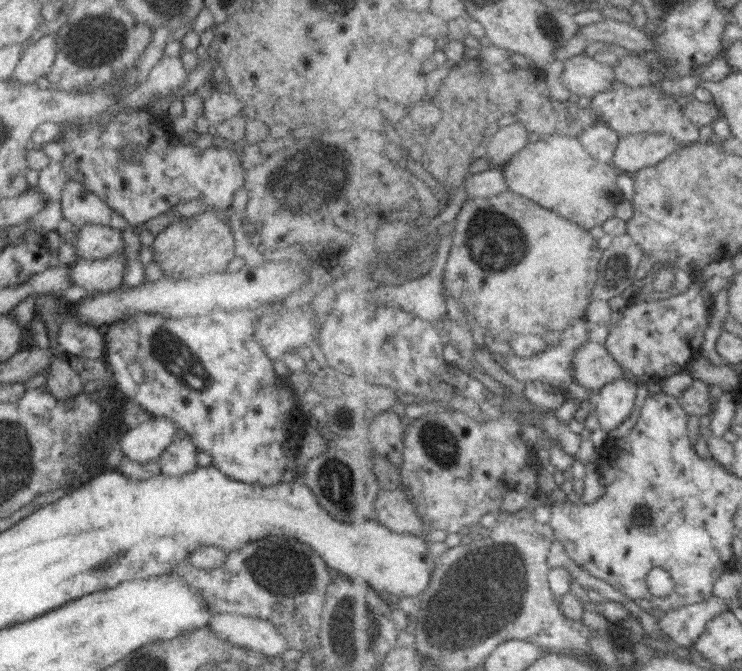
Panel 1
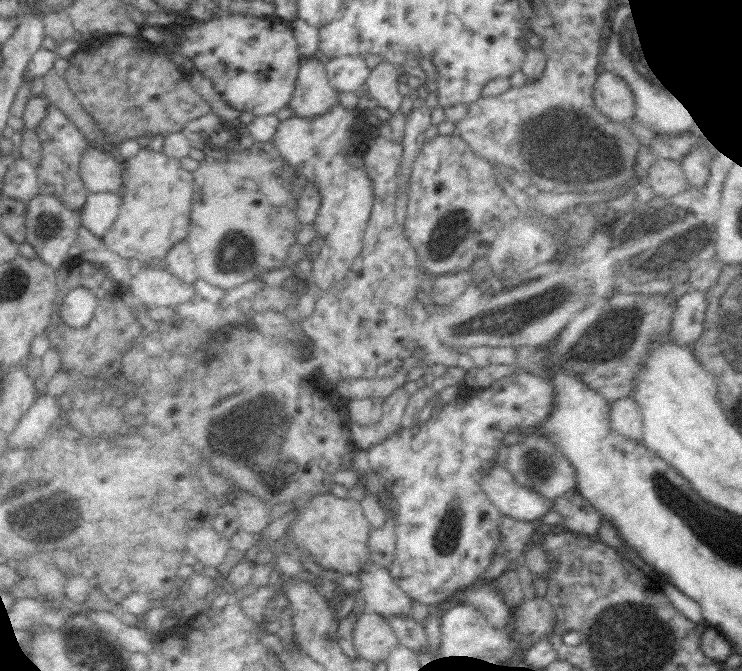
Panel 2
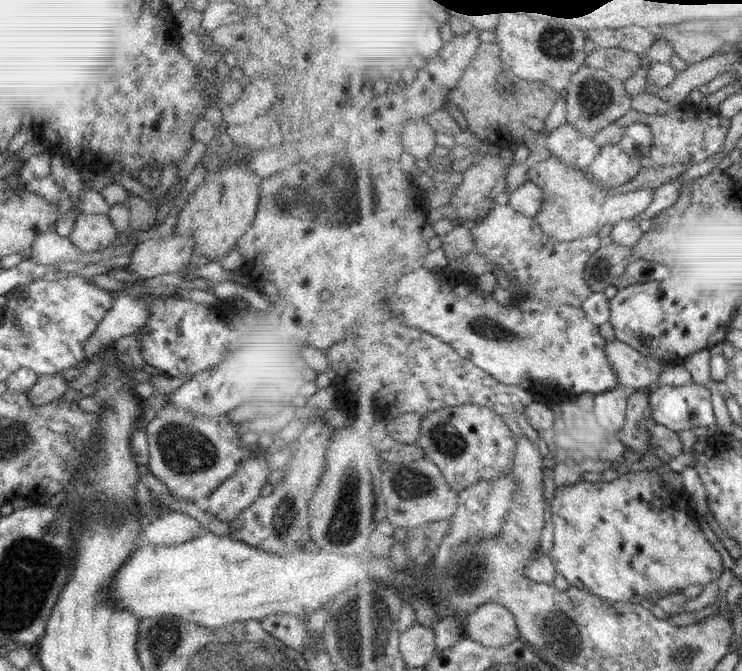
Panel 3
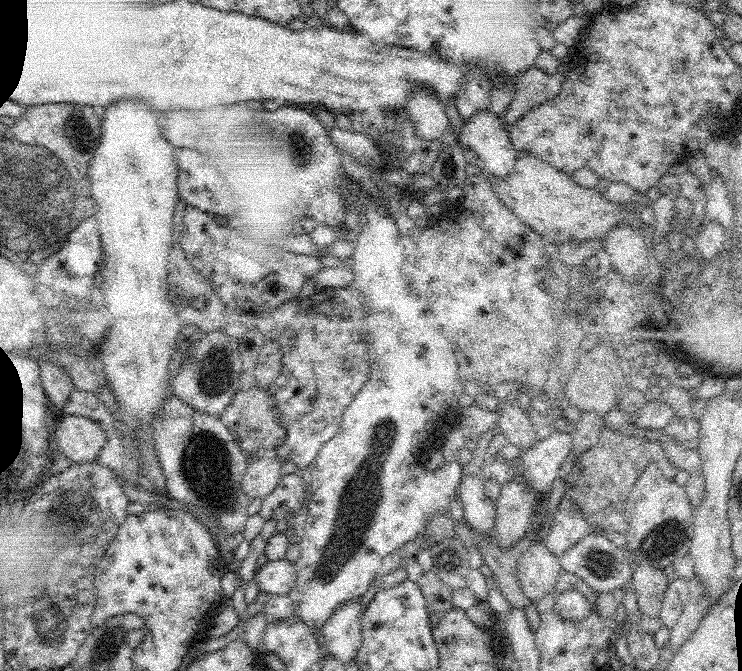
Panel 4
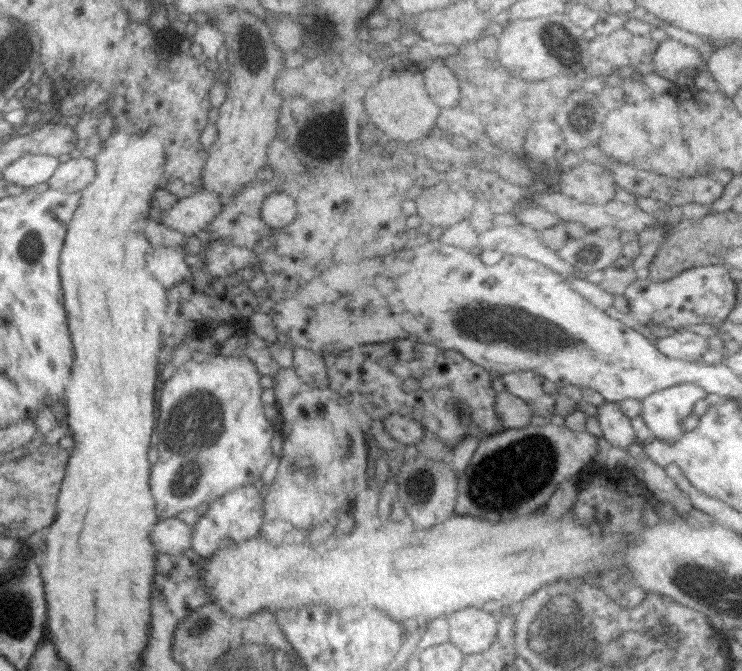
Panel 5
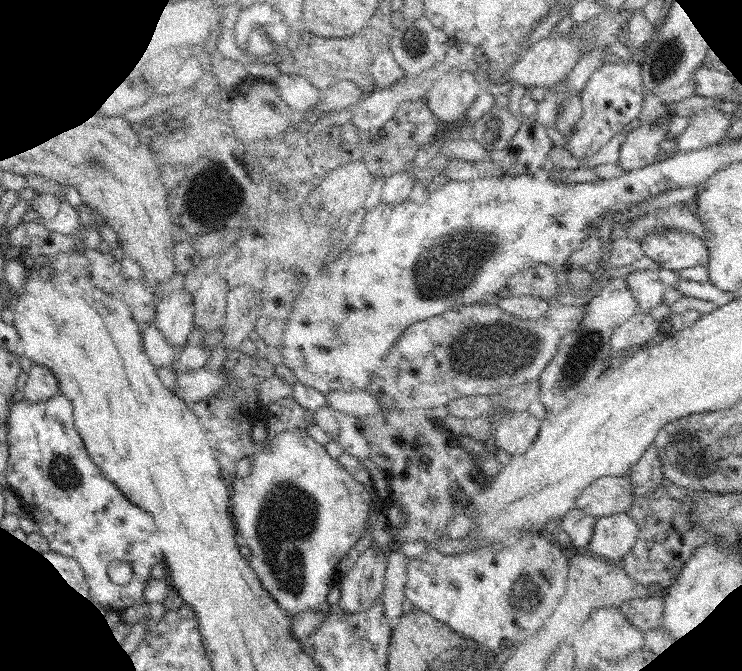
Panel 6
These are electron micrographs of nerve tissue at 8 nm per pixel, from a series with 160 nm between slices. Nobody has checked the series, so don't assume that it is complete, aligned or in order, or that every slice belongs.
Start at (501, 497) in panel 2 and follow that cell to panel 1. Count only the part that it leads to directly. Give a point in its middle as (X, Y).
(146, 442)

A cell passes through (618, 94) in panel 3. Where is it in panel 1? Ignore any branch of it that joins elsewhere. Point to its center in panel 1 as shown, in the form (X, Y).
(584, 76)

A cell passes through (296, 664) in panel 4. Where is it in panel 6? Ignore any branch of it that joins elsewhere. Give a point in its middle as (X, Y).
(675, 251)

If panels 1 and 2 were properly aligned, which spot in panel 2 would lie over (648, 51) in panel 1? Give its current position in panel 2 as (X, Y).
(0, 190)

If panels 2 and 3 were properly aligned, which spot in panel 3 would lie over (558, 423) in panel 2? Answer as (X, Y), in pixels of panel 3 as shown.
(219, 486)

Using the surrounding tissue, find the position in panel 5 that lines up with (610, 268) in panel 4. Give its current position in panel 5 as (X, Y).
(289, 104)

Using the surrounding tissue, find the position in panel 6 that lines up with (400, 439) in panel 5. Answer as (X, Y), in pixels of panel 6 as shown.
(467, 412)

